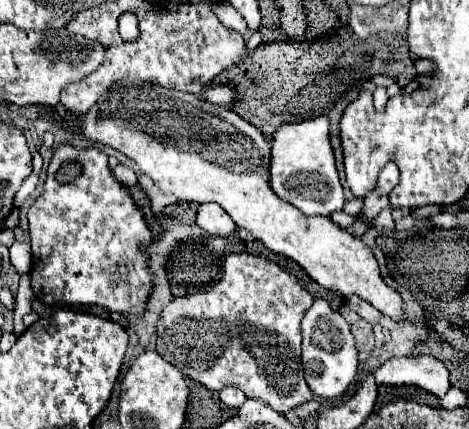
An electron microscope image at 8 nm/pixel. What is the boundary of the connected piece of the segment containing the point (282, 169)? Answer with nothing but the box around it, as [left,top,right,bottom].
[271,116,343,216]

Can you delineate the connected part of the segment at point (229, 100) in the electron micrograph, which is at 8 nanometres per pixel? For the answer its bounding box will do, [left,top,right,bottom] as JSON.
[203,86,237,108]

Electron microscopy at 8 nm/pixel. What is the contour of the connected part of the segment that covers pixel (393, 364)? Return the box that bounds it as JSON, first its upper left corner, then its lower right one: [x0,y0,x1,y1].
[373,356,449,396]

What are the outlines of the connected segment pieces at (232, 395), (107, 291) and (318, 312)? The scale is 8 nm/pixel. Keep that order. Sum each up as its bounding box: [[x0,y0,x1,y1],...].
[[219,386,247,410],[27,146,153,316],[301,296,359,398]]

